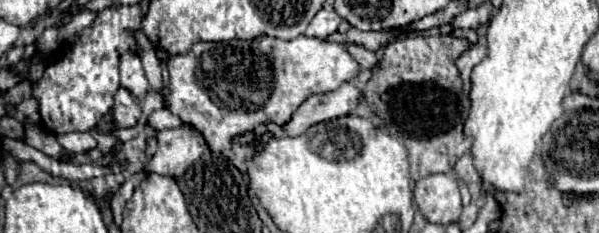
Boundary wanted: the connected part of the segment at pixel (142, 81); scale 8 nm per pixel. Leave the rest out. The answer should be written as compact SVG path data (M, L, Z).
M127 50L119 58L119 74L121 74L121 86L127 88L135 98L143 100L149 92L149 82L145 78L141 58L137 52Z

